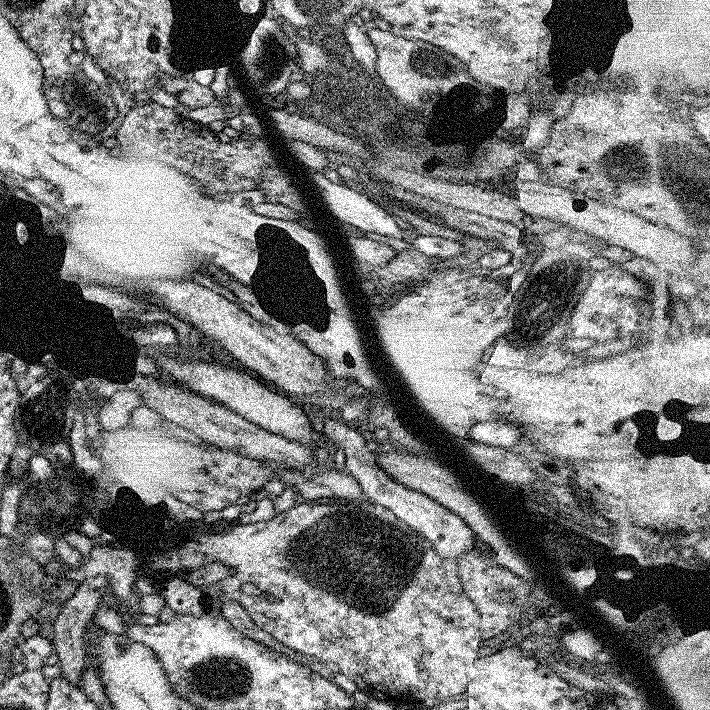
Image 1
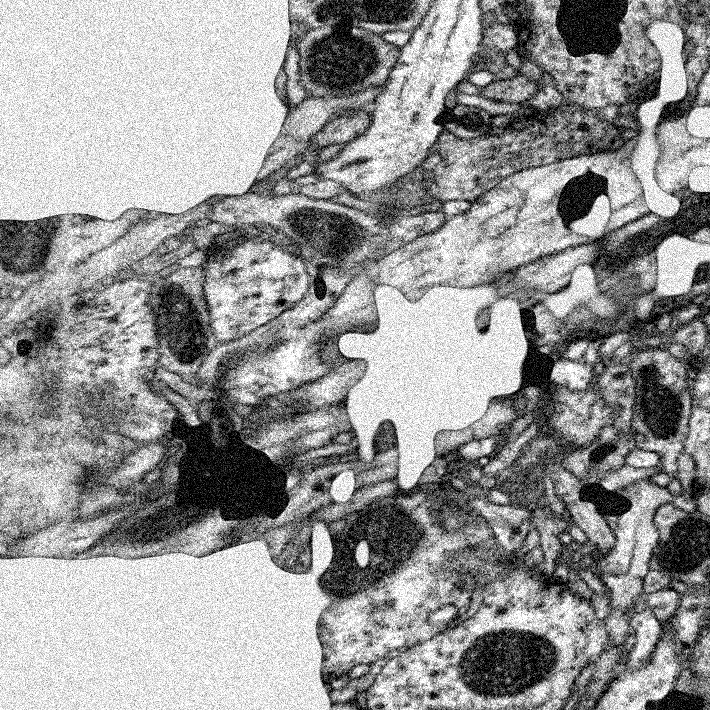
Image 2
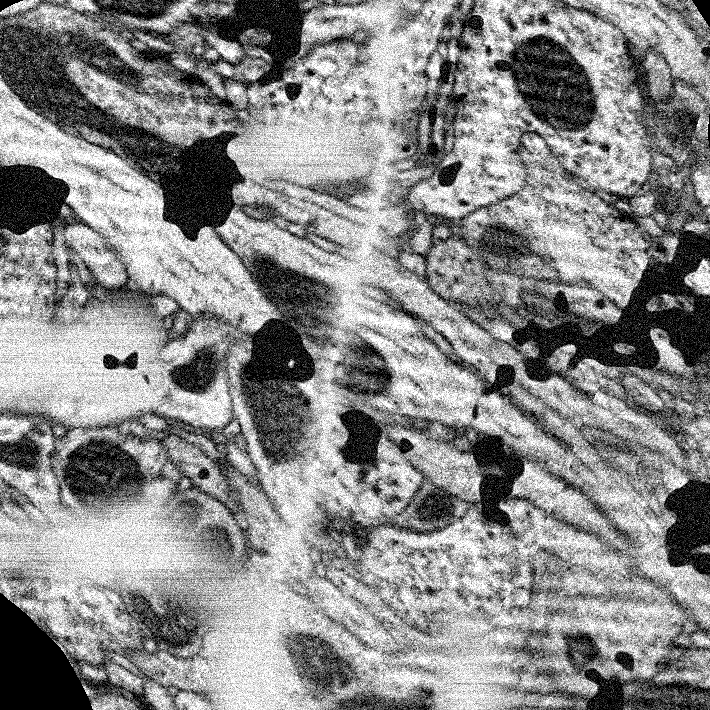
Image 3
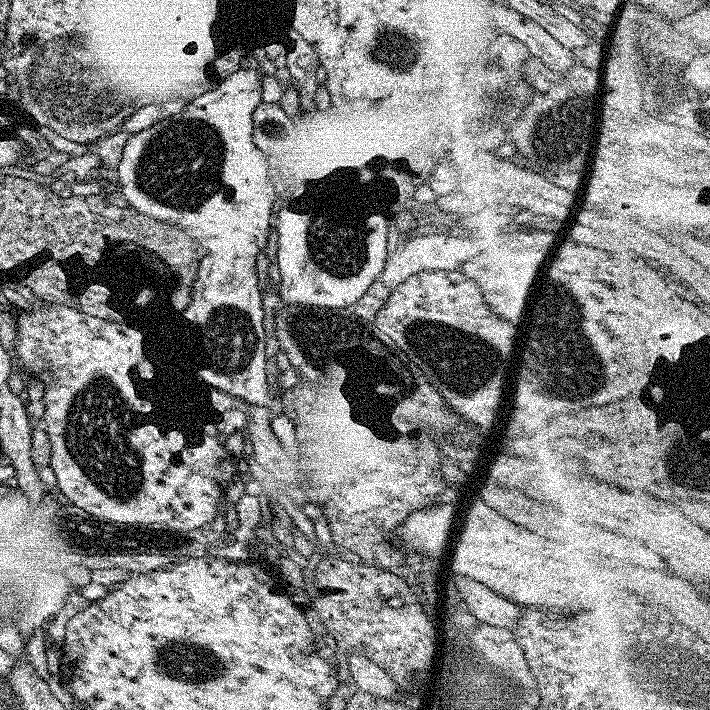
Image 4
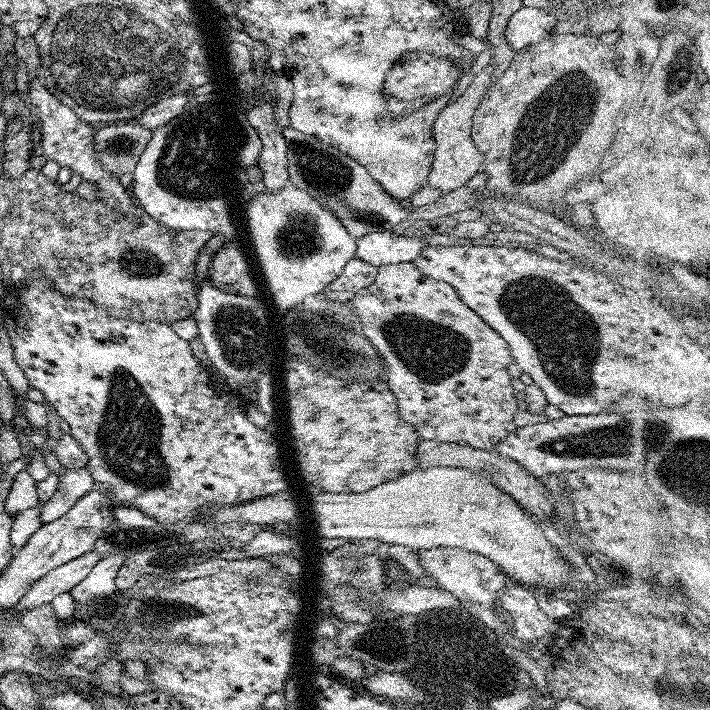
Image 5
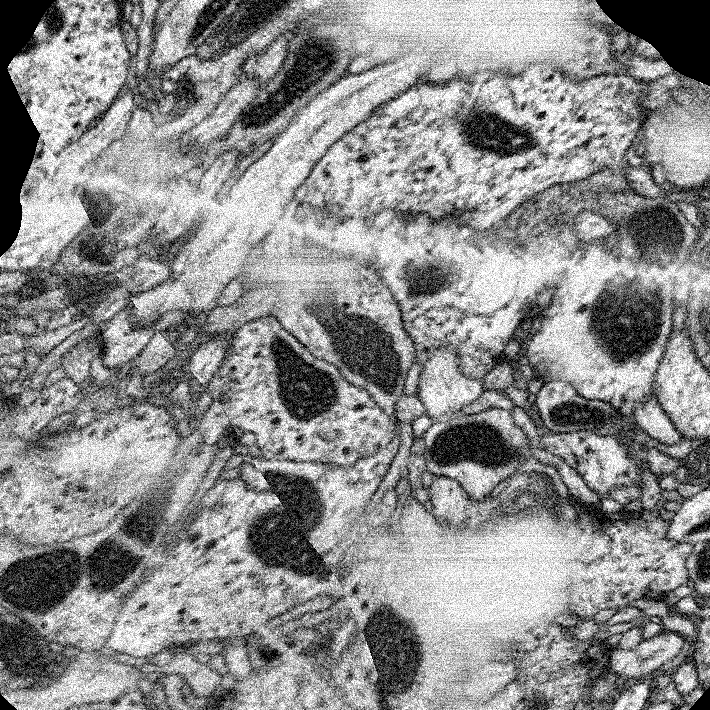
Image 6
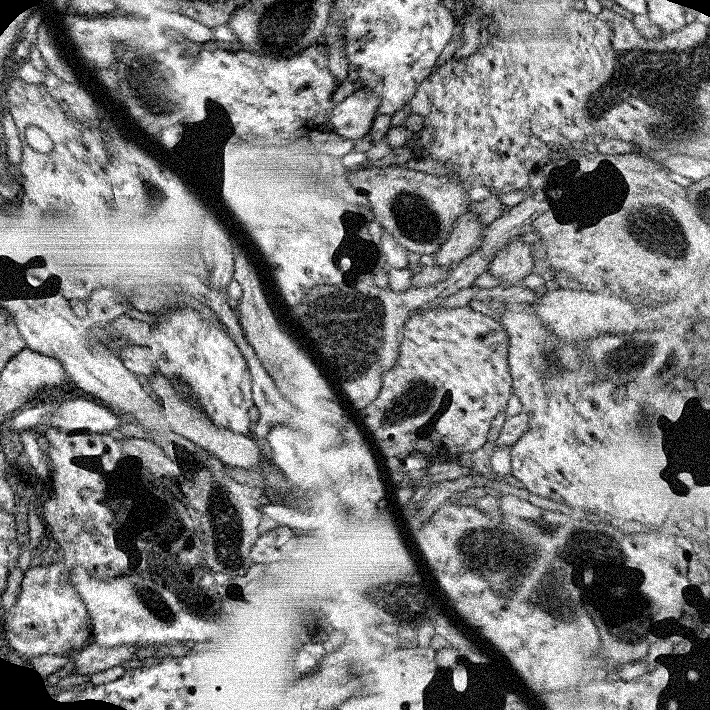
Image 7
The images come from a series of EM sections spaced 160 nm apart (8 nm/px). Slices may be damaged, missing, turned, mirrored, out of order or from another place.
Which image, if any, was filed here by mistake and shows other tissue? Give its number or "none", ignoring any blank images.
none

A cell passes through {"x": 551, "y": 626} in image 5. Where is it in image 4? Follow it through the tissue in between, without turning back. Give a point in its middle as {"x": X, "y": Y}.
{"x": 488, "y": 608}

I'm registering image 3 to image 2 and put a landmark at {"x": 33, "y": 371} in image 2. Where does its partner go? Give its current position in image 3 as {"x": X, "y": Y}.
{"x": 508, "y": 664}

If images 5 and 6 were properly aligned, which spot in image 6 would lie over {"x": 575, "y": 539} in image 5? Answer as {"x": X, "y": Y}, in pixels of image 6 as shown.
{"x": 89, "y": 436}

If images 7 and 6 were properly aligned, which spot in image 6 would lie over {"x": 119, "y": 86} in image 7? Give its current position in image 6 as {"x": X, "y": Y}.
{"x": 648, "y": 195}

